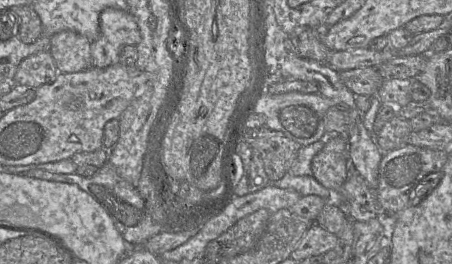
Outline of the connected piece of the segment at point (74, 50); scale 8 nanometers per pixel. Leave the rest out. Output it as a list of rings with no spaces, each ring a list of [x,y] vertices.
[[[73,31],[54,34],[50,38],[49,52],[59,73],[79,72],[92,67],[91,41]]]

